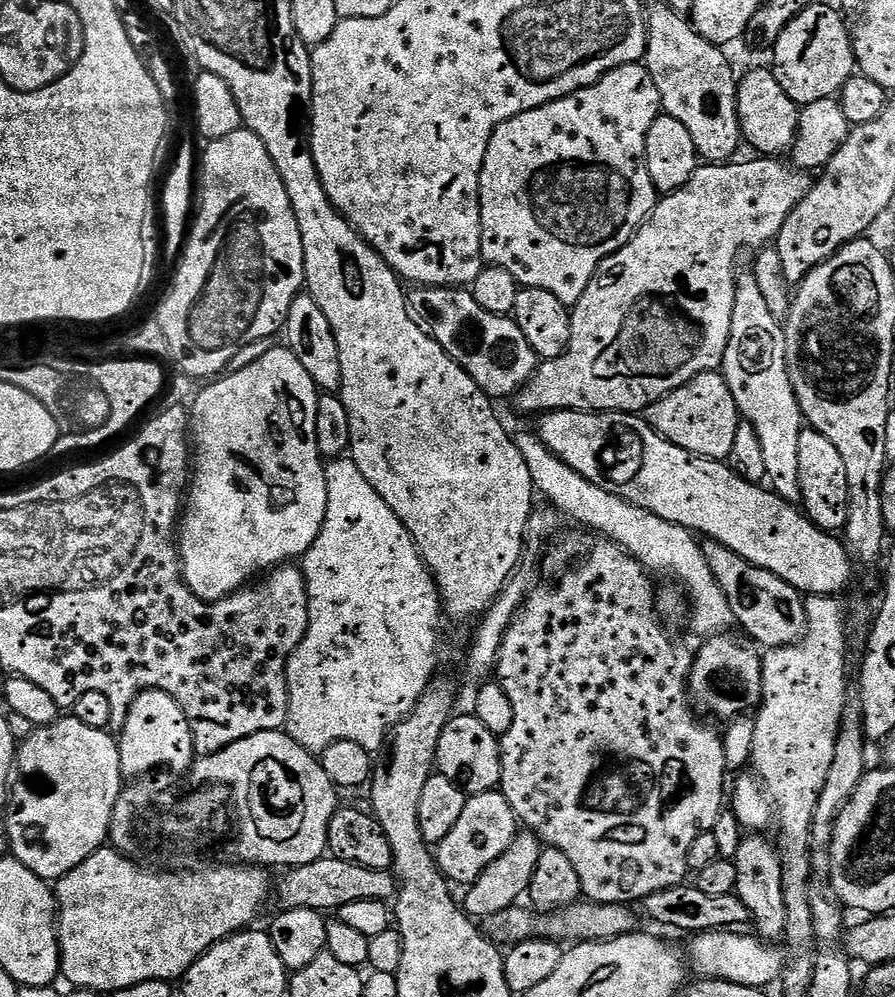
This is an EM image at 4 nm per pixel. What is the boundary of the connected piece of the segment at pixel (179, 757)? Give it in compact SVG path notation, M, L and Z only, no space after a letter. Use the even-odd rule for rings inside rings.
M151 688L138 694L128 707L128 717L119 733L120 766L125 773L148 772L151 768L169 768L172 772L187 773L197 759L196 743L184 708L170 694Z

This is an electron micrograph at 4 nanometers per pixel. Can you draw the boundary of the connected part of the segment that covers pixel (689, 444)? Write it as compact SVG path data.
M719 371L699 372L690 382L648 407L646 419L658 435L674 442L674 446L682 446L682 450L690 450L695 456L723 461L731 457L734 434L738 434L738 426L742 423L730 387Z

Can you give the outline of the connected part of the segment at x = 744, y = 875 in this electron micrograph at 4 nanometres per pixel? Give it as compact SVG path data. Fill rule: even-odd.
M748 834L743 837L736 851L734 863L738 870L735 895L742 898L746 910L752 912L755 931L761 940L776 942L787 933L788 919L782 894L782 862L777 845L764 834Z

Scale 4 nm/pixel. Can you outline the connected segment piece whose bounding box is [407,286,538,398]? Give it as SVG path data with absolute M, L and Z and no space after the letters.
M416 286L407 293L407 298L409 309L412 315L420 321L421 328L429 336L434 337L438 346L442 346L442 350L446 350L446 354L454 358L458 366L462 366L462 370L466 370L466 374L470 374L470 378L474 378L477 386L490 398L515 397L516 391L536 374L538 367L536 351L530 346L530 342L526 342L526 334L522 334L515 319L508 314L482 310L482 306L478 306L478 302L472 297L471 291L464 288Z

